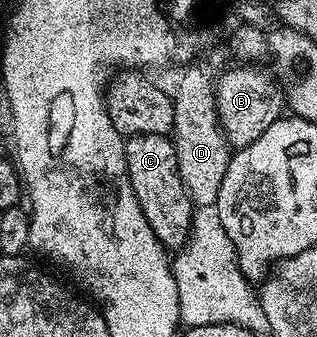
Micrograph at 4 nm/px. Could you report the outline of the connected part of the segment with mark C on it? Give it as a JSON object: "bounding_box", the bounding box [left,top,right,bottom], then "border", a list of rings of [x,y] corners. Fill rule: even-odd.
{"bounding_box":[125,135,192,249],"border":[[[131,135],[129,138],[125,140],[126,144],[126,172],[128,173],[128,177],[130,178],[130,184],[132,185],[132,193],[136,195],[136,201],[140,205],[140,209],[144,213],[144,217],[148,221],[148,225],[152,225],[152,229],[156,233],[156,237],[160,242],[162,242],[162,246],[167,249],[177,249],[182,246],[183,243],[186,242],[186,235],[190,231],[190,217],[192,214],[192,204],[190,202],[190,197],[188,193],[185,191],[184,185],[181,183],[180,173],[177,169],[177,159],[176,159],[176,149],[174,148],[174,141],[172,138],[167,137],[165,135]]]}

